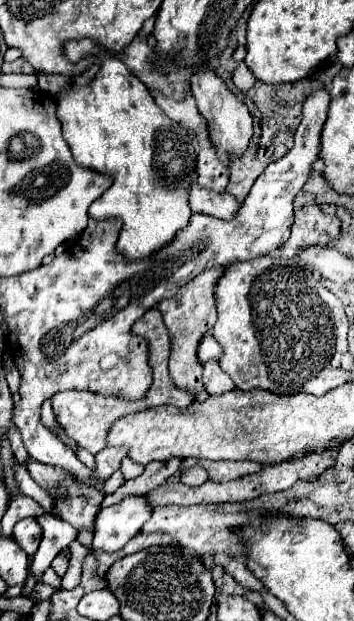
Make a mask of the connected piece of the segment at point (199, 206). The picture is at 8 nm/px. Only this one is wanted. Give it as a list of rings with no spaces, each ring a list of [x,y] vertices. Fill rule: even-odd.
[[[196,183],[190,187],[192,213],[212,215],[216,219],[232,219],[232,215],[238,211],[238,207],[240,207],[240,203],[228,193],[214,193]]]

